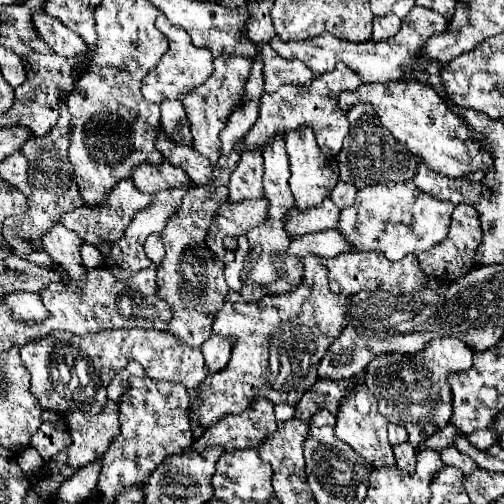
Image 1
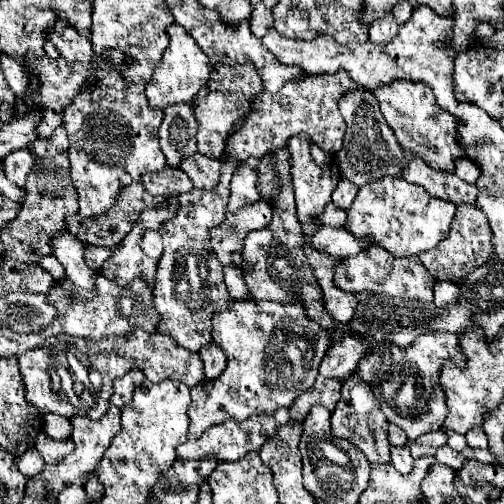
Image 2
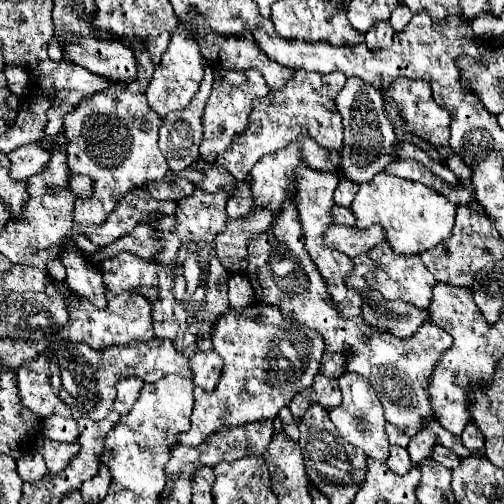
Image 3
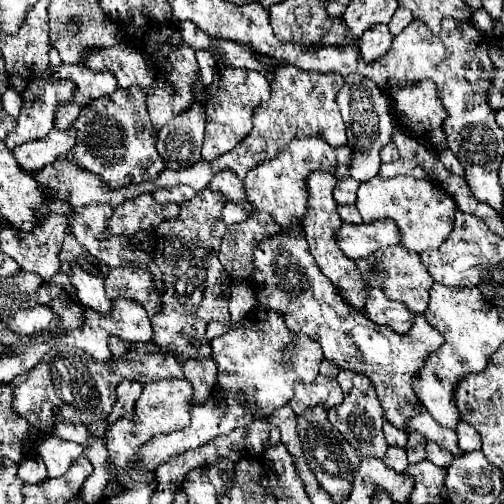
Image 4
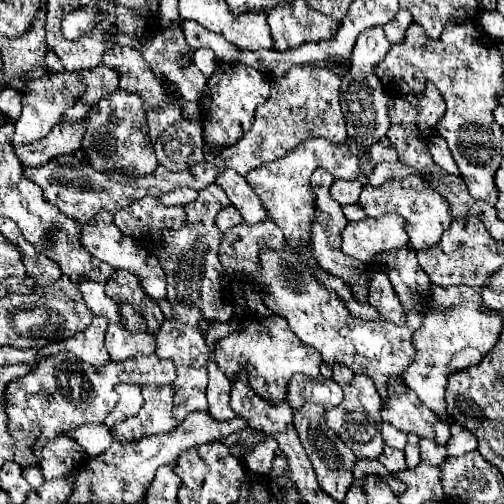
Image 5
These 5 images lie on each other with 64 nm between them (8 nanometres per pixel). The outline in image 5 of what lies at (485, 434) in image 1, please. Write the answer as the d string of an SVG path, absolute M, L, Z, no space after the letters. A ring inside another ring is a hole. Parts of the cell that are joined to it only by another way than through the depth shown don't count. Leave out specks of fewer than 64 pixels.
M450 424L450 440L446 444L446 450L448 450L448 456L464 456L466 452L472 452L476 450L478 442L476 442L476 436L472 432L468 432L466 428L462 428L460 424Z

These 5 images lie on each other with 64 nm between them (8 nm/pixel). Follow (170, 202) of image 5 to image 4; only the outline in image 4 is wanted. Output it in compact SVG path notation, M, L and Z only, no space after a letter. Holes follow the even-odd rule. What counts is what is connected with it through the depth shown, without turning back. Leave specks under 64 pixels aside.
M174 186L170 190L156 190L152 192L152 196L158 202L174 202L174 204L182 204L184 200L192 200L192 196L196 196L196 192L192 192L190 186Z

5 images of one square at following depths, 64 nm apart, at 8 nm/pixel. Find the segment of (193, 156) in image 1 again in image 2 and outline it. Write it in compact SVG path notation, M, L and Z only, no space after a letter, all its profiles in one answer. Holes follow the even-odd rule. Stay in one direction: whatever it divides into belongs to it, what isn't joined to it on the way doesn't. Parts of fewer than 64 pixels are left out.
M196 152L194 156L188 156L180 164L180 168L188 174L194 188L212 190L212 188L216 188L216 184L220 180L220 164L222 164L220 160L212 160L212 158L206 158Z

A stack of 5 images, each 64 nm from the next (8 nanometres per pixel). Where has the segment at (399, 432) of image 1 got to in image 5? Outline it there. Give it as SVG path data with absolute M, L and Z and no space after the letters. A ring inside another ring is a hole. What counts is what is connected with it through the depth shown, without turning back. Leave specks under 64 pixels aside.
M382 422L382 438L384 438L386 446L398 448L398 450L404 450L404 446L406 446L406 432L392 428L392 424L388 424L388 422Z

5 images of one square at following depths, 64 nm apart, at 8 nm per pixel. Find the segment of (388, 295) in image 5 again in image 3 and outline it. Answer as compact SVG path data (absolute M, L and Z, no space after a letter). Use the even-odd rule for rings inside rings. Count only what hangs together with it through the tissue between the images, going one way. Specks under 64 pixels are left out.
M362 292L364 306L362 306L362 320L380 330L380 332L390 332L398 338L408 338L416 332L416 328L426 322L428 310L418 310L412 304L400 302L400 300L384 300L380 292Z

